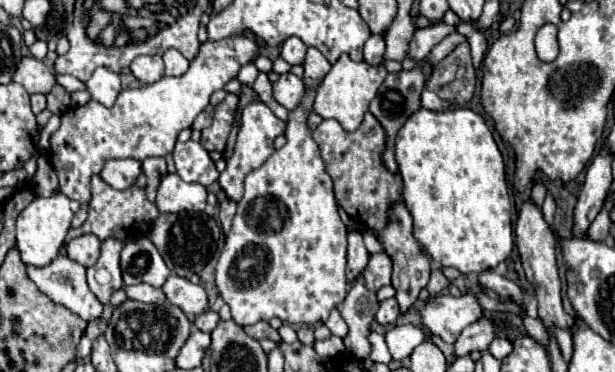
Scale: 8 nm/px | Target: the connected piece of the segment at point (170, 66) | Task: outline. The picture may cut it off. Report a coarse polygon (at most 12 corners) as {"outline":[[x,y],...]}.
{"outline":[[167,49],[165,75],[179,77],[189,61],[177,49]]}

